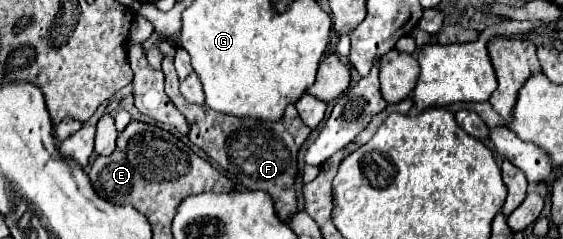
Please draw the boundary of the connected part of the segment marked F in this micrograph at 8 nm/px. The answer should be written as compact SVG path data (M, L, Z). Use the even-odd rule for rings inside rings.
M165 55L161 63L161 71L165 73L165 93L175 103L175 107L187 117L191 125L189 139L197 147L201 147L211 161L215 161L229 177L237 179L249 191L265 191L273 199L277 207L277 215L287 219L297 211L293 181L297 173L297 151L303 141L309 137L311 129L303 125L297 117L293 105L289 105L279 121L257 121L253 117L233 117L223 115L207 105L193 105L185 101L179 93L179 77L173 67L173 57Z

